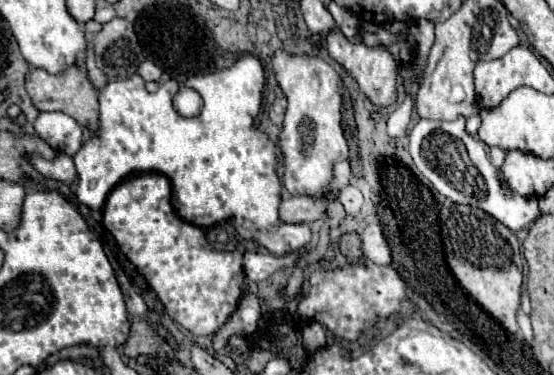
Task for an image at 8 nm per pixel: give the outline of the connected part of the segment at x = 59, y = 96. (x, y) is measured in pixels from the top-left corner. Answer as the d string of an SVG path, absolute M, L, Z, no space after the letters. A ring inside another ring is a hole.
M73 64L67 70L63 70L61 74L49 74L47 70L41 70L41 68L29 68L25 88L27 88L37 110L41 110L41 112L53 112L53 110L63 112L63 114L75 118L79 124L87 126L91 132L95 132L99 128L97 90L93 88L87 72L81 66Z

